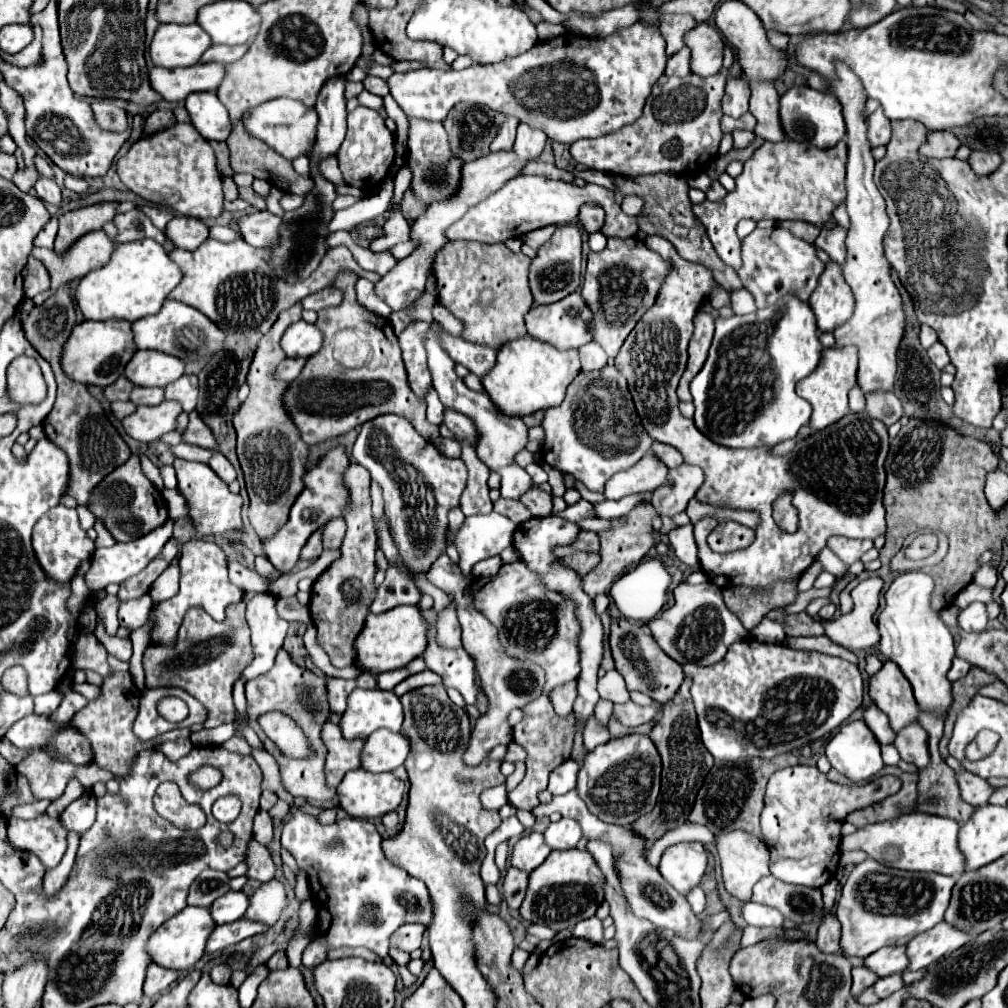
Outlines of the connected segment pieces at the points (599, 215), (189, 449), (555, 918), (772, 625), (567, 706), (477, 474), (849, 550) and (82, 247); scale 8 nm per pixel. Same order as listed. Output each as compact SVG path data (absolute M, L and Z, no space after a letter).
M582 205L578 221L586 233L596 233L604 225L604 209L598 205Z
M186 443L174 445L172 451L174 451L176 457L182 457L182 459L186 459L186 461L200 461L200 463L208 463L210 457L214 455L214 451L210 451L210 449L202 449L202 447L186 445Z
M578 849L552 851L546 863L542 863L538 871L532 871L532 875L528 875L526 897L518 909L520 917L526 923L546 925L556 933L564 929L572 929L576 923L592 917L598 905L604 901L602 883L604 877L598 871L588 851L578 851Z
M766 619L766 625L762 625L760 621L758 627L752 629L752 635L762 643L782 643L786 639L784 625L780 625L780 621L770 621L770 619Z
M568 681L550 691L550 701L558 715L568 715L572 711L574 699L576 699L576 681Z
M462 443L462 461L468 467L468 483L460 497L460 509L464 515L480 515L492 511L488 497L488 467L478 459L475 446Z
M830 537L826 547L838 555L840 561L844 561L846 565L852 565L854 561L858 561L868 549L872 549L872 541L870 539L848 539L848 537Z
M100 229L100 231L90 231L88 235L82 235L80 239L76 239L76 241L74 241L66 251L62 251L62 253L56 253L54 249L32 249L32 255L38 257L38 259L46 265L46 269L48 269L48 273L50 273L50 281L52 281L52 283L50 283L50 289L33 297L32 301L36 303L36 306L40 306L50 295L54 295L54 291L56 291L58 287L62 287L62 285L66 285L66 283L70 283L70 281L82 279L86 273L104 267L104 263L110 261L110 249L114 249L114 241L106 239L106 235L102 233L102 229Z

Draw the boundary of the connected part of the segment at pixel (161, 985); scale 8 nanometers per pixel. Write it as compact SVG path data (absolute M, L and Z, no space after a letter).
M150 963L146 969L146 979L144 979L144 995L146 997L154 997L158 993L162 993L170 983L174 983L178 979L178 975L174 971L162 969L156 963Z

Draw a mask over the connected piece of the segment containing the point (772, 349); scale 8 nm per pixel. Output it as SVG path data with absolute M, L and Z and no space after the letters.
M792 291L786 293L786 295L782 295L772 307L758 309L758 311L754 311L754 313L750 313L750 315L740 315L740 317L734 315L734 317L728 317L728 319L718 317L718 319L716 319L716 333L714 333L714 341L712 341L708 359L706 359L702 371L700 371L700 373L692 379L692 383L690 383L690 391L692 391L694 407L696 407L696 413L694 413L694 423L696 423L696 427L698 427L708 439L712 439L714 443L724 445L724 447L740 447L740 449L764 447L764 445L768 447L768 445L776 445L776 443L782 443L782 441L786 441L786 439L796 437L798 429L810 421L812 407L810 407L810 403L808 403L806 399L802 399L802 397L796 395L794 387L796 387L796 383L798 383L800 379L808 377L808 375L816 369L816 365L818 365L818 361L820 361L820 355L822 355L822 349L824 349L824 347L822 347L822 343L820 343L820 339L818 339L818 327L816 327L816 317L814 317L812 309L808 307L806 301L798 299L798 295L794 295Z

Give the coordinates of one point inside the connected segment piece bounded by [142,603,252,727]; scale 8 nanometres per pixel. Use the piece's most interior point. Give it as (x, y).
(209, 655)

